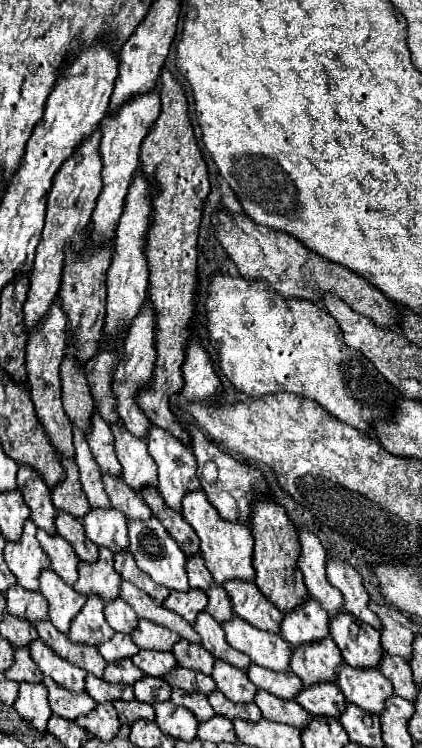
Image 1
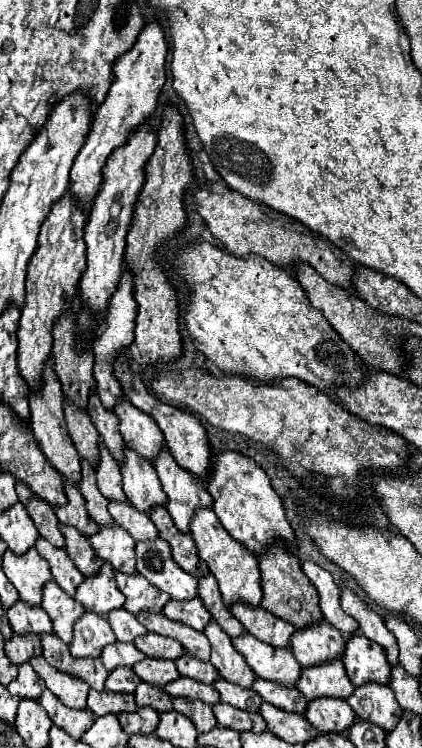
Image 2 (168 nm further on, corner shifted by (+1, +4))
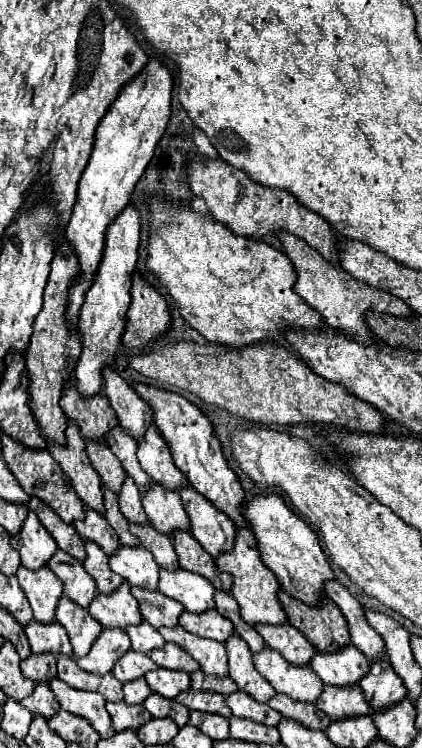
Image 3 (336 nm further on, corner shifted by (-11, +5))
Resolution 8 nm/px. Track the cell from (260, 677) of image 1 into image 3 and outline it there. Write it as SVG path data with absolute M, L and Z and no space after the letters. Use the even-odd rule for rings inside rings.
M278 693L274 695L268 705L276 711L280 711L284 717L288 719L294 719L298 723L302 723L304 727L310 727L310 729L320 729L324 731L324 727L328 727L330 719L328 715L324 715L324 711L316 709L314 703L302 703L302 701L294 701L290 699L288 695L284 693Z

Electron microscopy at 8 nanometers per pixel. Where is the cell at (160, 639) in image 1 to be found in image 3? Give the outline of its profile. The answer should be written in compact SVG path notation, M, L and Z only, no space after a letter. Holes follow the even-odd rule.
M166 643L164 647L158 647L158 649L152 649L150 651L150 657L152 661L158 665L158 667L164 667L164 669L174 669L174 671L186 671L186 673L192 673L198 667L196 659L192 659L180 645L176 643Z

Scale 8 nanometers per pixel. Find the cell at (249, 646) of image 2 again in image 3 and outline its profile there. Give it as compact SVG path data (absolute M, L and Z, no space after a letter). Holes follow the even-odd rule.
M270 647L254 653L254 665L278 693L286 693L296 701L316 701L320 695L320 687L324 685L308 665L298 667L294 663L288 663Z

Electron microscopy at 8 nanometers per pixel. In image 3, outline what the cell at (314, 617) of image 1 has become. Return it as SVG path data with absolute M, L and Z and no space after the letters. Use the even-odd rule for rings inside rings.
M352 643L340 647L334 653L316 653L310 659L314 673L328 685L354 685L368 673L370 661Z

